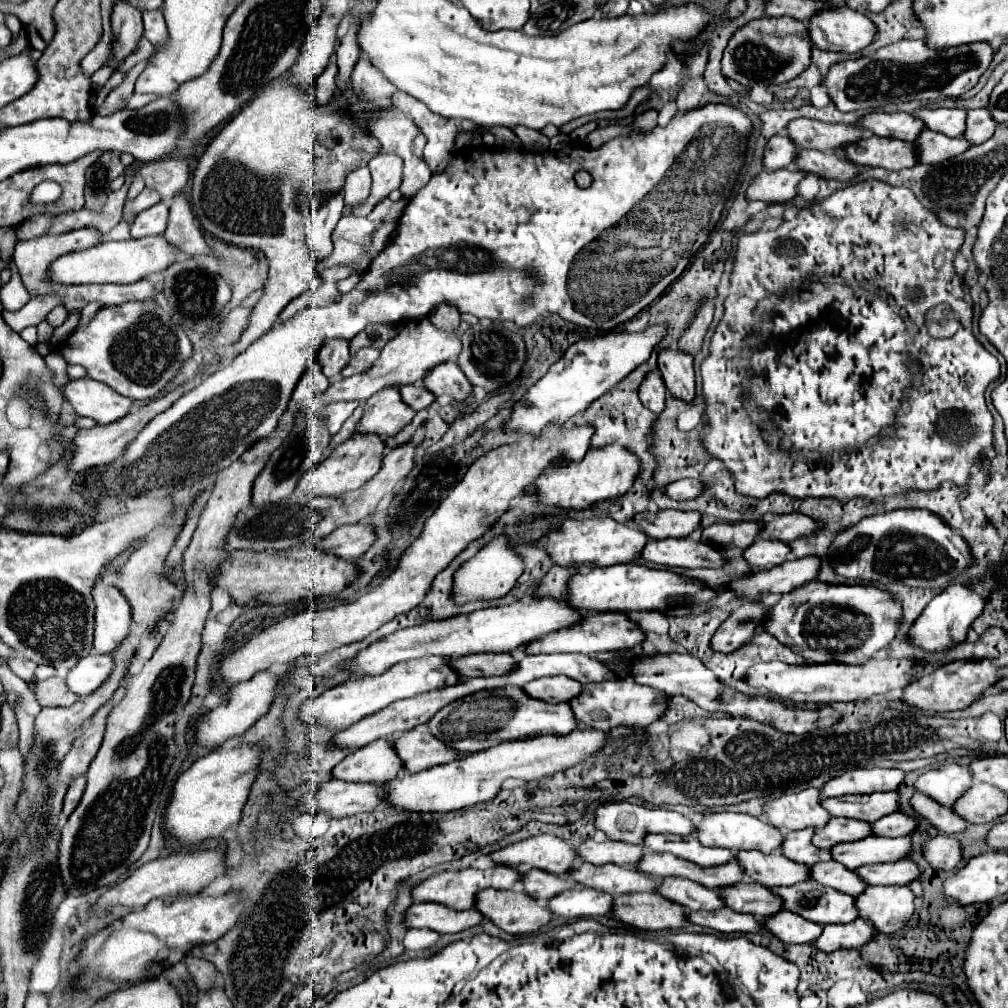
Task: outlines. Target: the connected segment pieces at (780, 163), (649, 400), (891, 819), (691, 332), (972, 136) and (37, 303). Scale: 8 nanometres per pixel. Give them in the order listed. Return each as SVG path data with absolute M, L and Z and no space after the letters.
M772 136L762 154L762 166L768 170L786 168L796 156L794 144L790 144L788 136Z
M648 372L640 384L640 400L642 404L646 404L646 408L650 408L652 412L660 414L664 408L664 396L666 396L666 388L664 382L660 378L658 372Z
M892 812L892 814L876 820L870 826L872 826L872 834L874 836L896 838L896 836L908 836L910 832L914 832L918 822L912 816L906 816L902 812Z
M704 300L698 308L698 312L694 314L694 318L690 320L688 328L684 330L684 334L678 340L678 348L682 348L684 352L696 354L698 348L702 346L702 338L712 322L712 314L714 314L714 304L710 300Z
M986 108L966 112L964 138L970 144L986 142L994 134L994 128L996 128L996 124L994 124L994 120L990 120L990 112L986 112Z
M34 296L24 308L16 312L2 312L2 318L16 330L24 330L26 326L36 326L46 320L48 312L60 304L58 296Z

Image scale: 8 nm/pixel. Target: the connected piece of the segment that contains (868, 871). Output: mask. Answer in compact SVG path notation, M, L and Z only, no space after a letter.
M898 860L890 864L872 864L872 866L862 866L856 870L856 874L866 882L866 884L900 884L906 886L912 880L920 878L920 870L914 862L910 860Z

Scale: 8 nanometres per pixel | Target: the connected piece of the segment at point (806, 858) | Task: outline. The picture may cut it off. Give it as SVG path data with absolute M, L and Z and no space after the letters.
M812 828L798 830L798 832L788 832L788 834L784 836L782 846L780 846L782 856L786 856L786 858L792 860L792 862L806 864L806 866L816 864L816 862L830 860L830 852L828 852L828 850L814 848L810 836L812 836Z

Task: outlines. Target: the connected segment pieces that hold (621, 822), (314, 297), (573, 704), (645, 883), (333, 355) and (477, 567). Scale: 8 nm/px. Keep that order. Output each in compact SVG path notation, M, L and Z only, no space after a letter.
M630 802L600 804L594 812L594 826L596 830L602 830L610 840L622 840L628 844L642 844L646 834L666 834L666 832L678 836L694 834L694 822L690 822L682 814L664 808L648 808L644 804L630 804Z
M336 266L334 268L328 268L324 270L324 284L316 290L308 290L308 292L302 292L298 298L294 298L280 314L280 320L288 320L290 316L294 316L296 310L300 310L302 306L320 306L320 304L332 304L334 300L338 300L340 292L336 288L336 282L344 278L344 272L336 272Z
M604 680L592 682L582 688L582 692L570 700L570 708L578 722L596 730L610 730L614 726L592 726L592 724L634 724L634 726L650 726L666 712L666 696L660 692L652 692L652 688L634 684L632 680Z
M578 864L574 866L566 878L572 878L576 884L594 888L598 892L608 892L610 896L622 896L622 894L632 894L632 892L654 892L658 888L656 880L646 878L646 874L638 872L632 866L616 866L616 864L606 864L594 868L592 864Z
M330 340L330 344L326 344L322 352L318 352L318 362L322 364L322 372L328 380L340 374L348 360L350 360L348 344L342 340Z
M496 538L490 544L486 544L470 562L462 564L458 572L454 574L454 596L458 604L466 604L470 600L490 600L500 598L512 590L518 576L522 574L524 564L522 560L510 550L510 544L506 538Z

